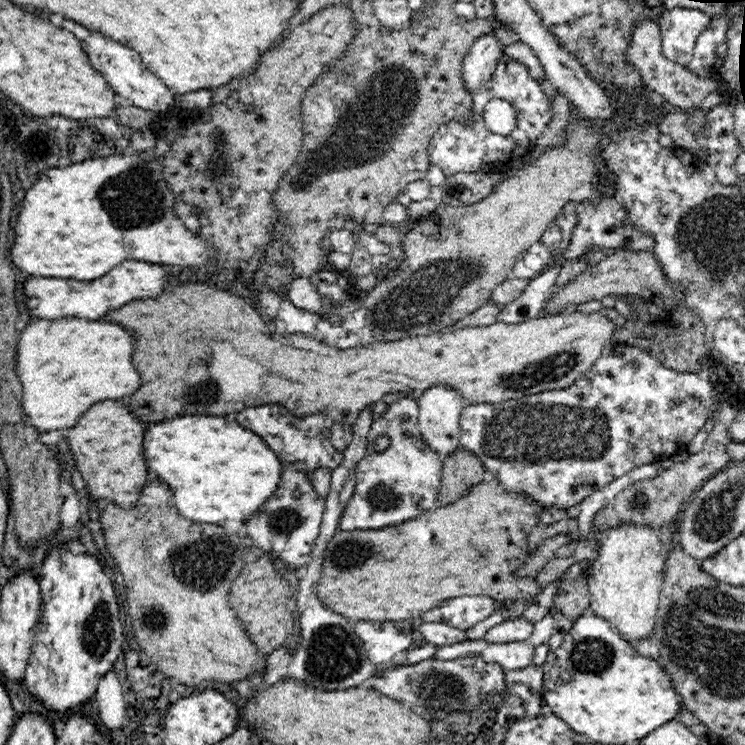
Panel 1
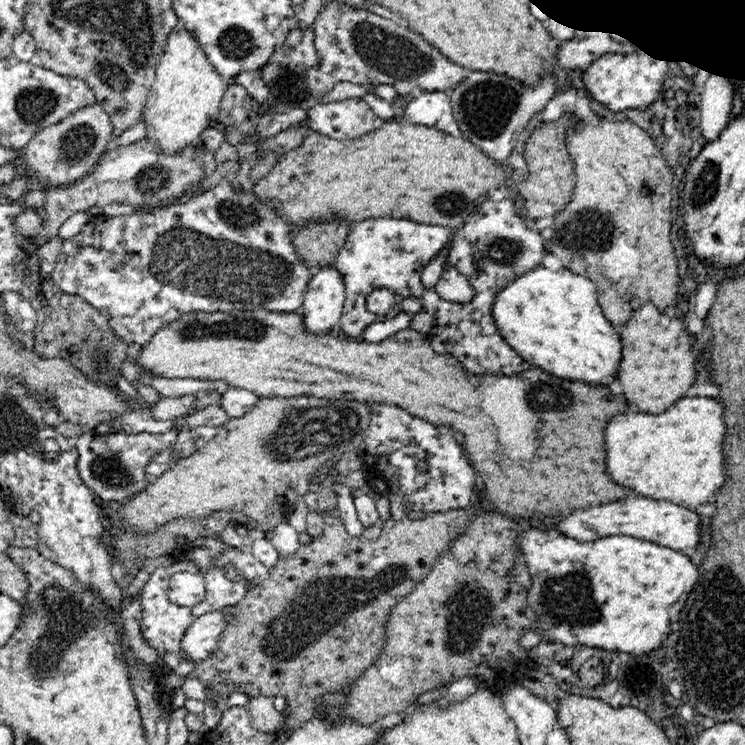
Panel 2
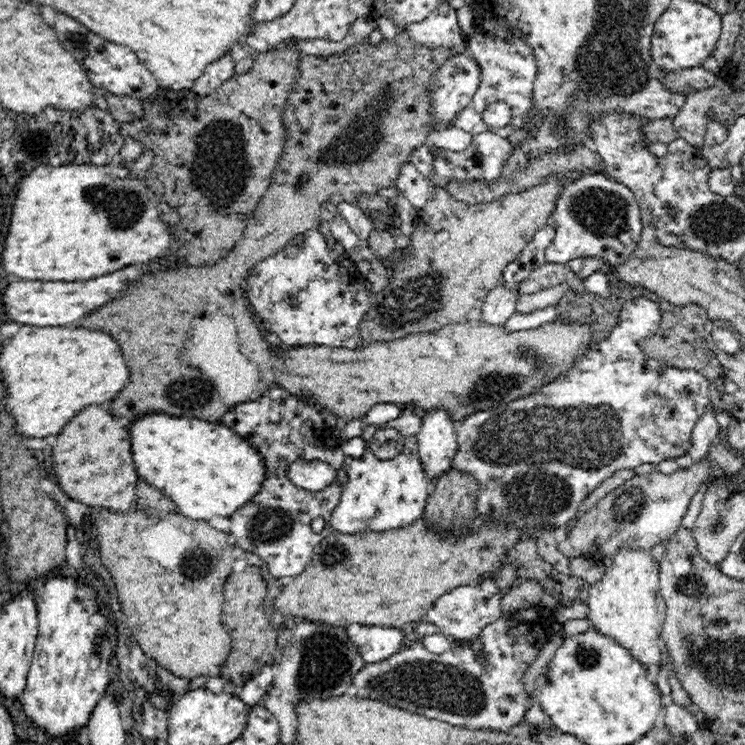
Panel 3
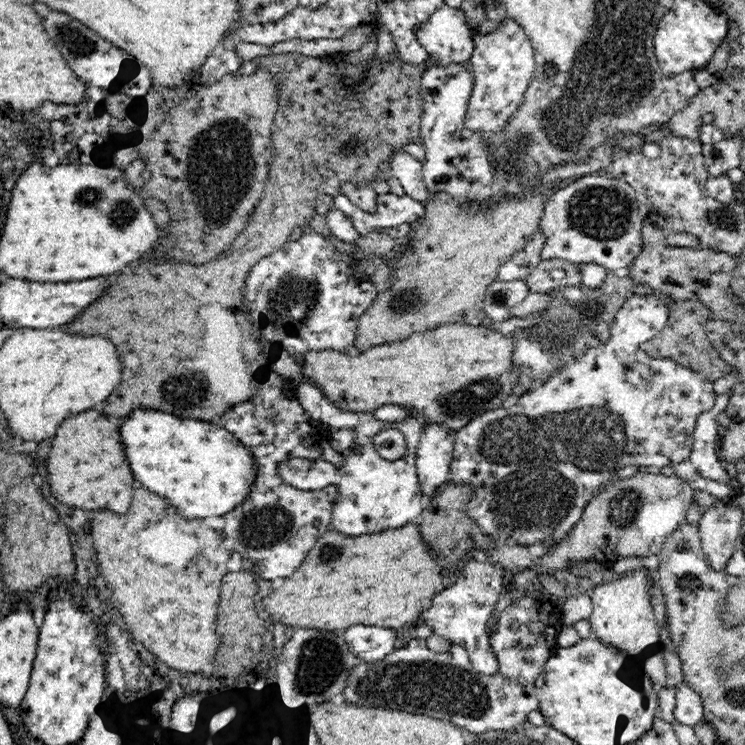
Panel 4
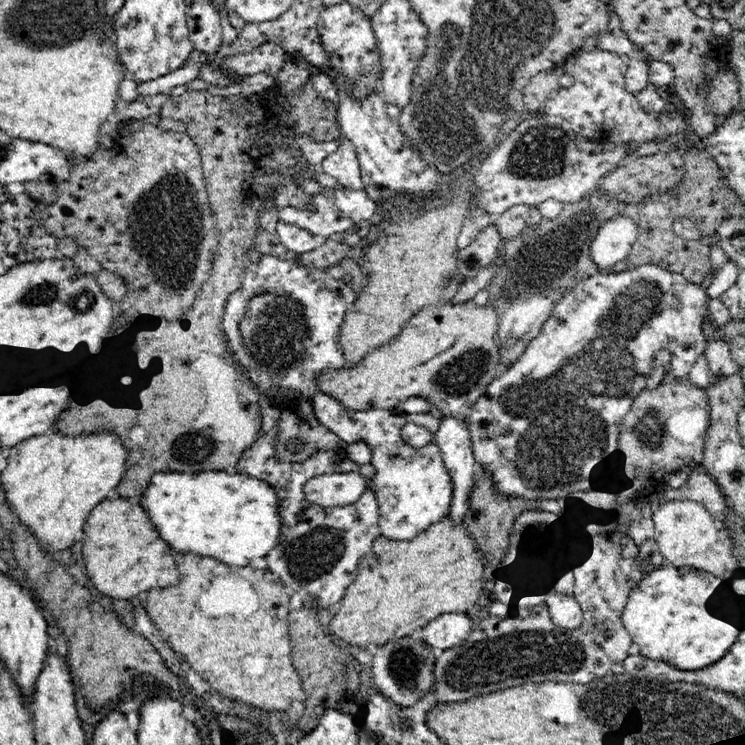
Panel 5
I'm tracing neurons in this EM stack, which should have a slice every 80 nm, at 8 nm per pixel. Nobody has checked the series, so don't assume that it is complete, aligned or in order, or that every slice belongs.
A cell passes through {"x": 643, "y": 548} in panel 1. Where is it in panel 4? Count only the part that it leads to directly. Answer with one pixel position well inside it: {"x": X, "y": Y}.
{"x": 623, "y": 616}

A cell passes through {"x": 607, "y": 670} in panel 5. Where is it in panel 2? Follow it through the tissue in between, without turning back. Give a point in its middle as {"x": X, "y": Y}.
{"x": 357, "y": 46}

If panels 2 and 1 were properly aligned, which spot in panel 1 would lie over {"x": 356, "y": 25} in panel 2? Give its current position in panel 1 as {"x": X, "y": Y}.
{"x": 477, "y": 704}

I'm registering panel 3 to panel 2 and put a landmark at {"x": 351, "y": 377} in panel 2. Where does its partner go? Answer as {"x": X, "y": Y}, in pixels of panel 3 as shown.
{"x": 392, "y": 363}

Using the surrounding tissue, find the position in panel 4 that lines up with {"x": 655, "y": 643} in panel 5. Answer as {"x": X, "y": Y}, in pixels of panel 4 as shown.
{"x": 560, "y": 716}

